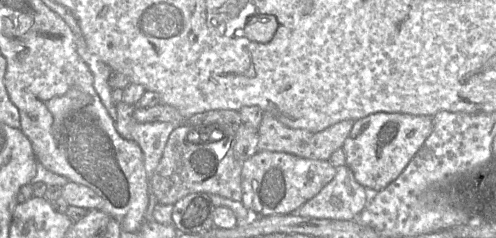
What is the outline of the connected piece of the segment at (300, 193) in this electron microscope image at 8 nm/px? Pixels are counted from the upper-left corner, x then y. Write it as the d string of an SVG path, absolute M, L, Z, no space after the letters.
M258 151L242 163L243 205L258 215L282 215L296 212L318 194L336 175L329 160L307 159L285 152Z

